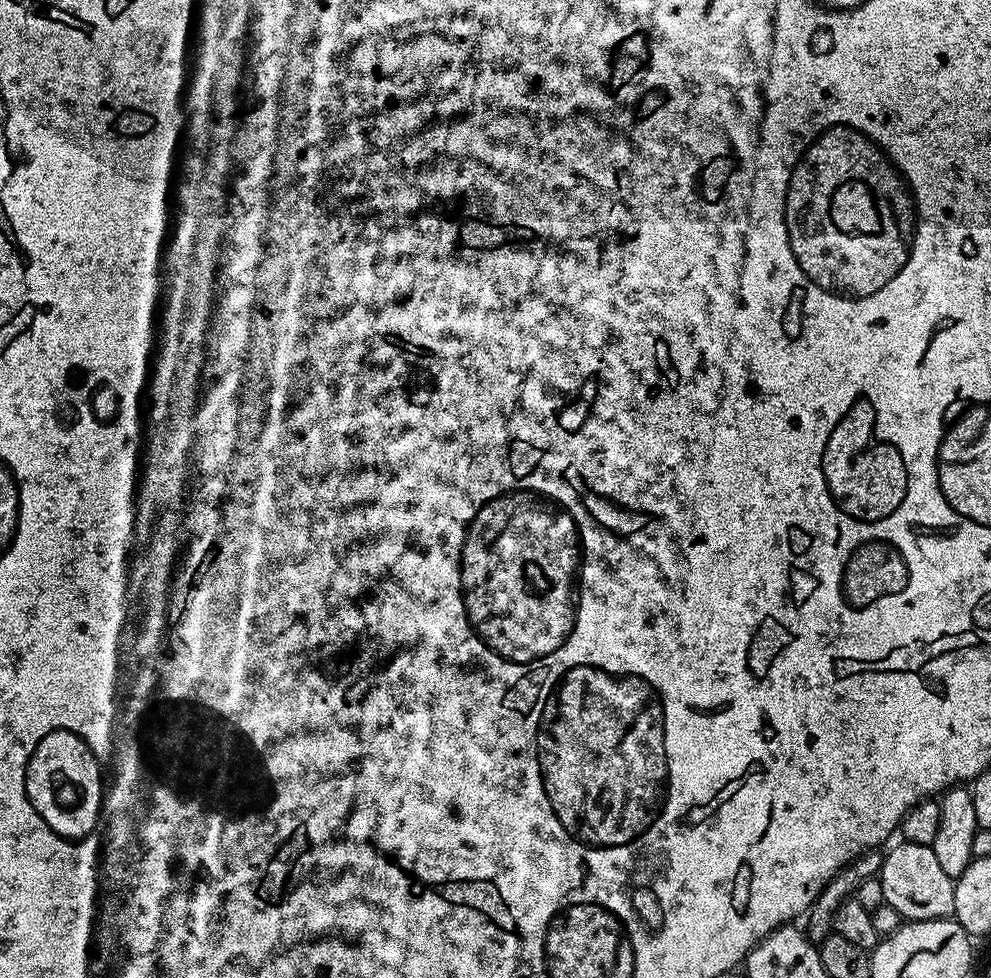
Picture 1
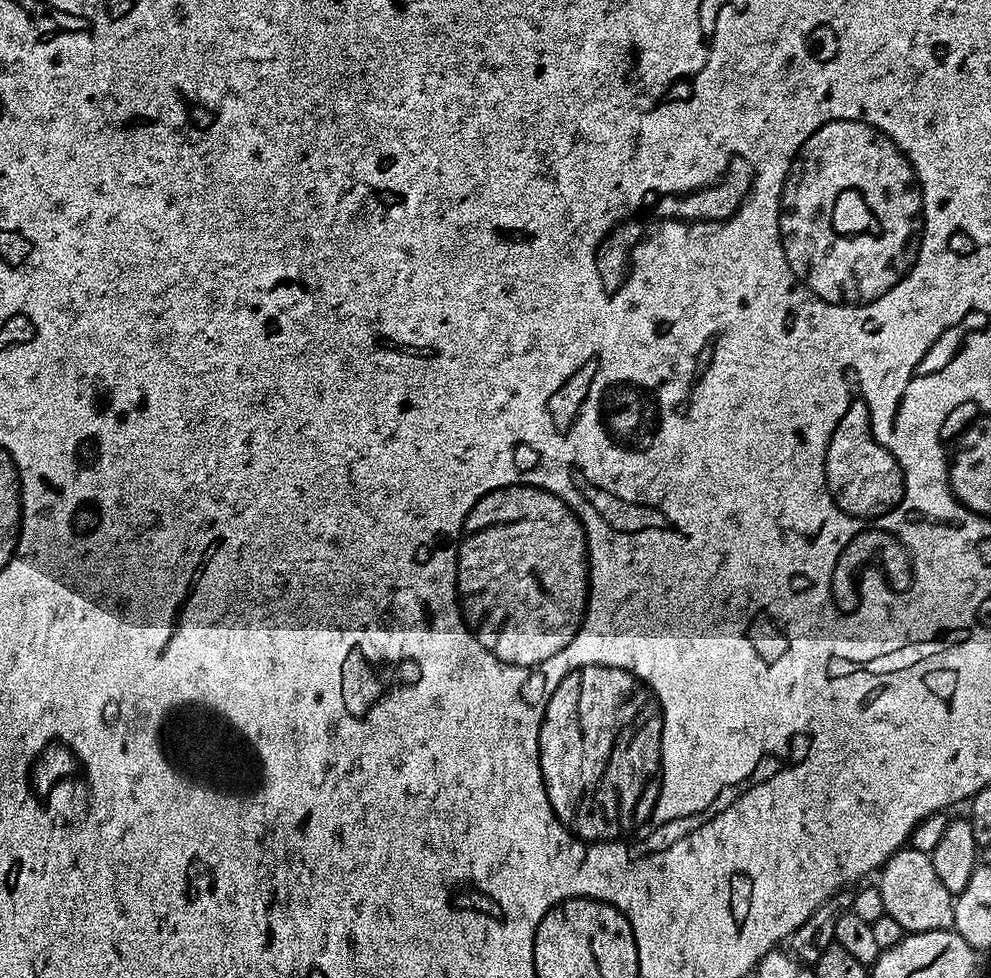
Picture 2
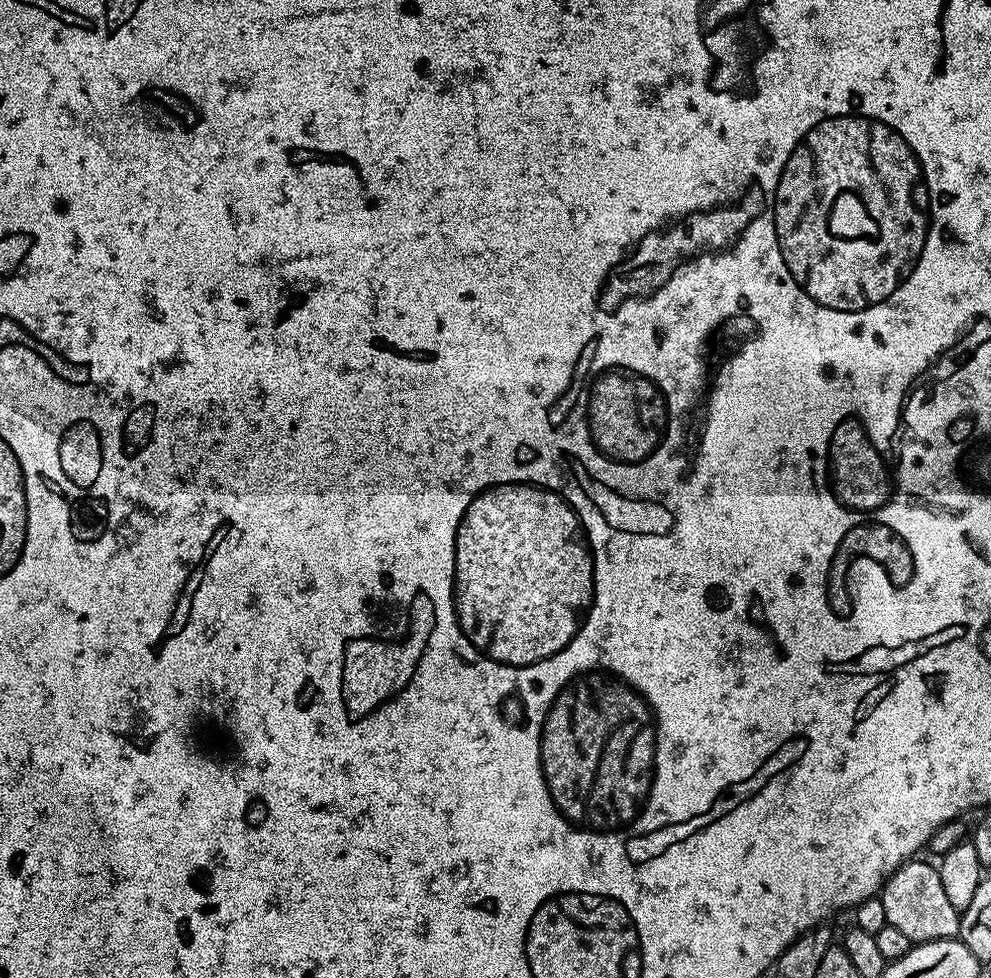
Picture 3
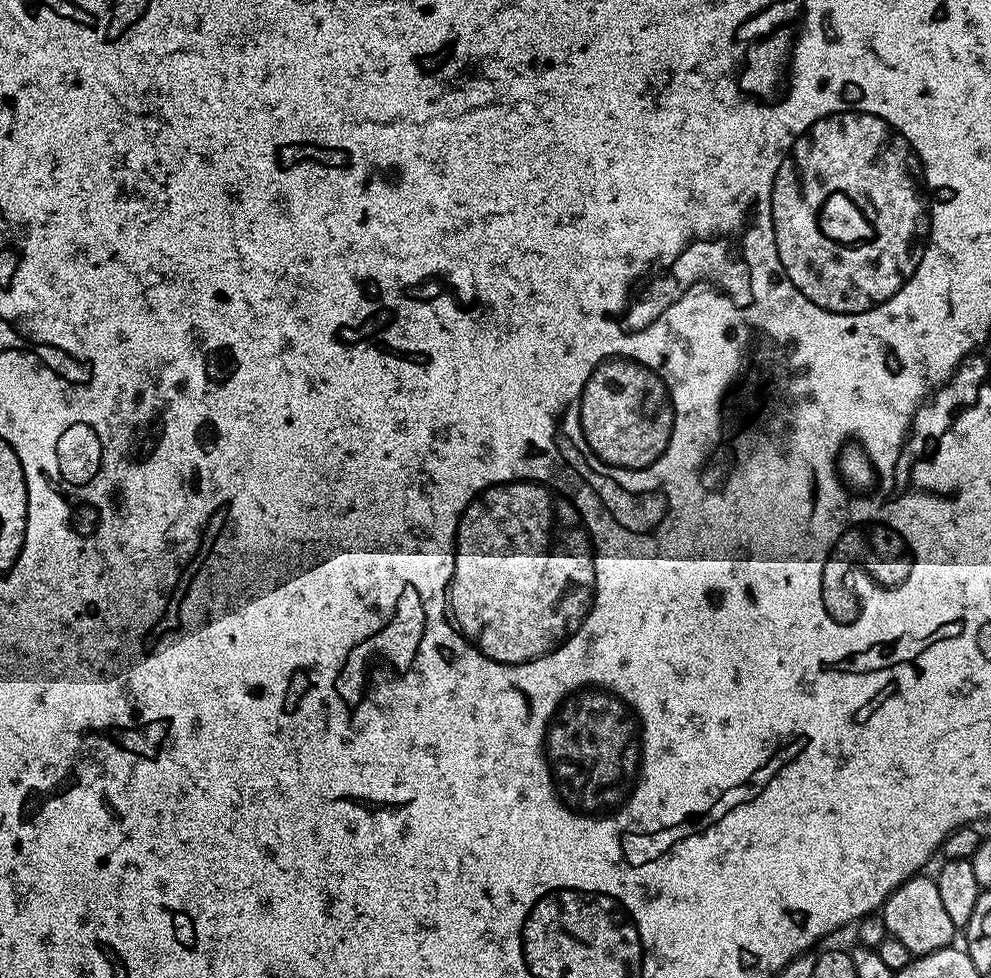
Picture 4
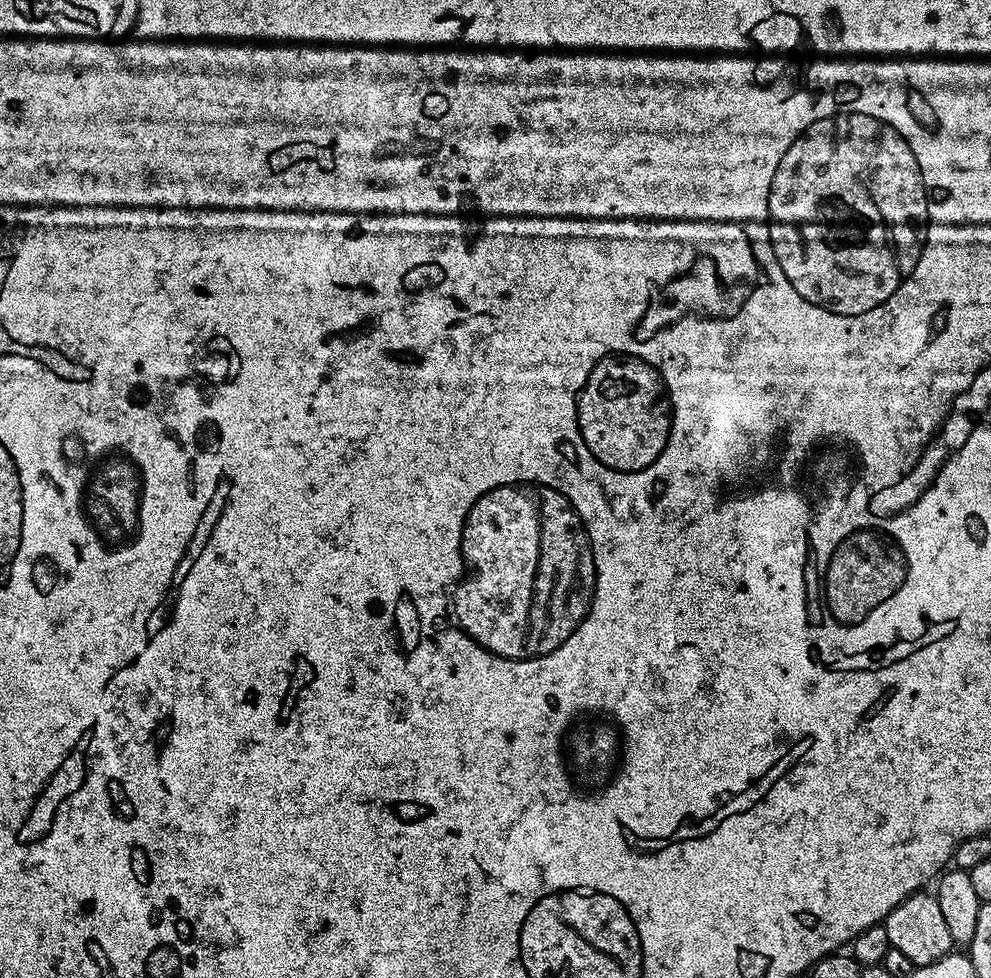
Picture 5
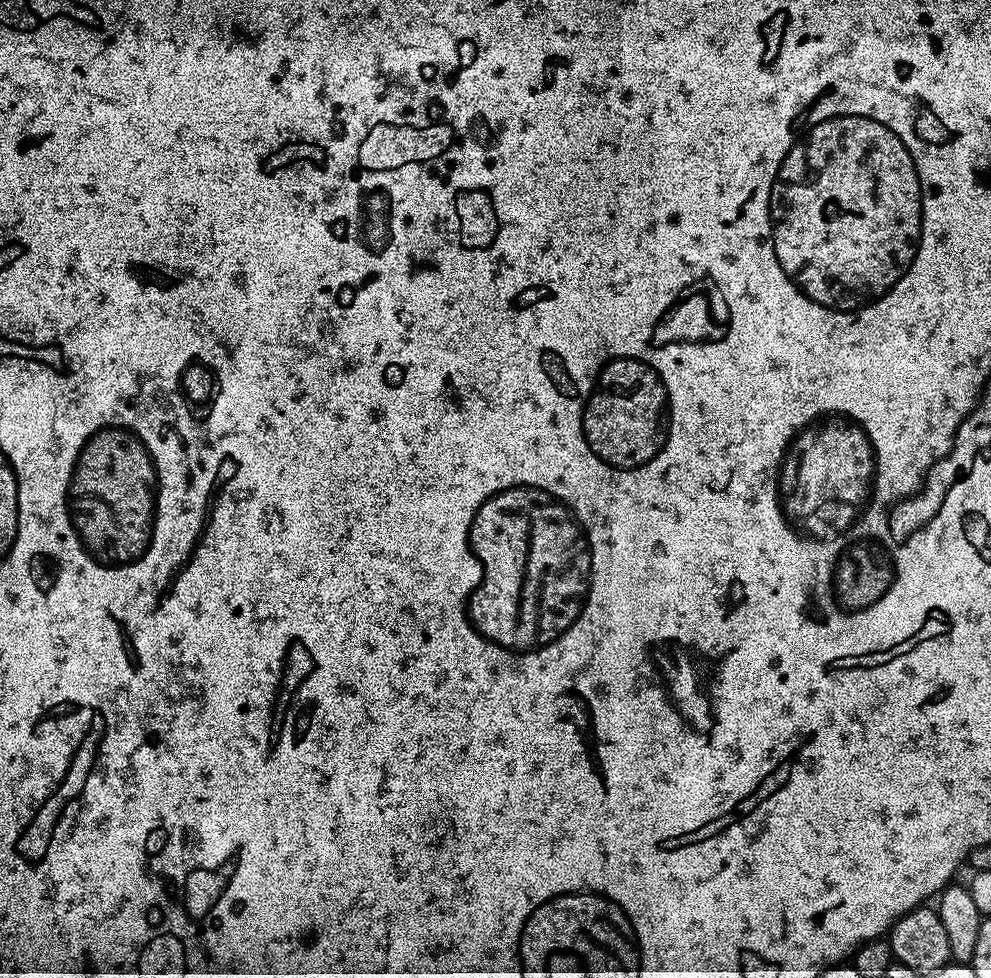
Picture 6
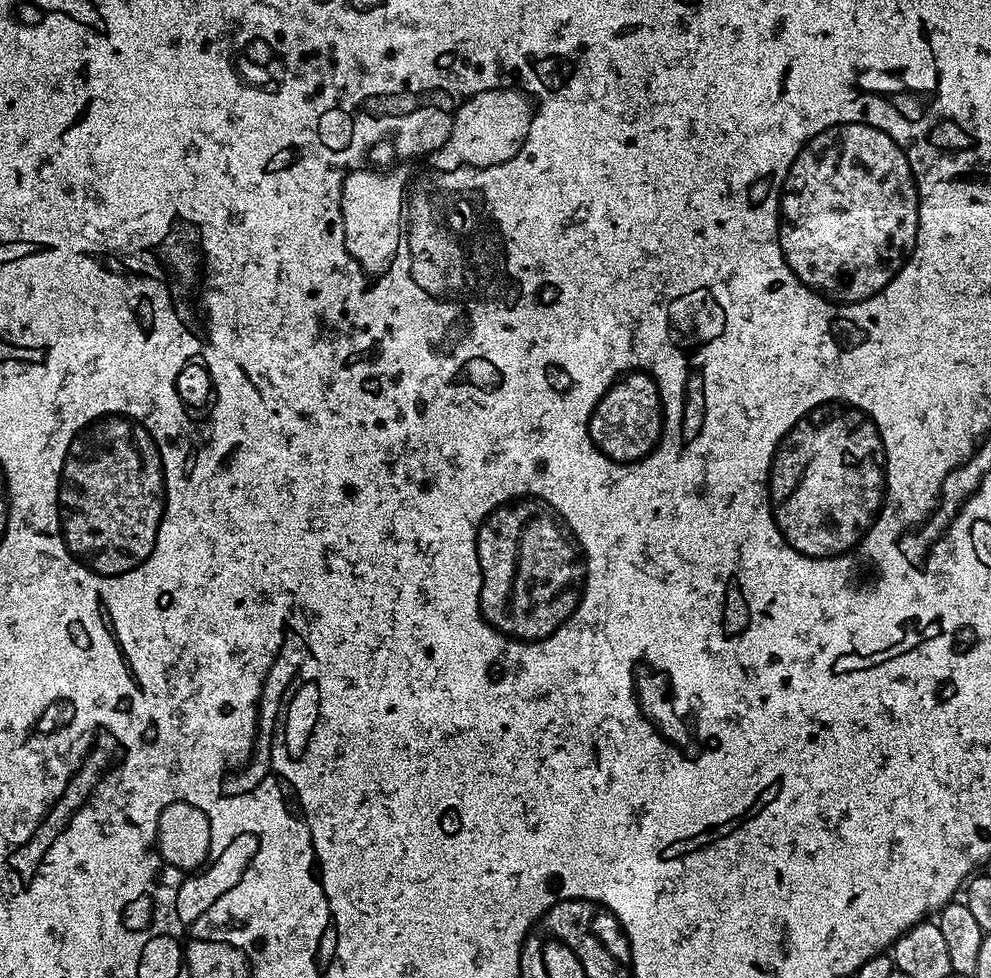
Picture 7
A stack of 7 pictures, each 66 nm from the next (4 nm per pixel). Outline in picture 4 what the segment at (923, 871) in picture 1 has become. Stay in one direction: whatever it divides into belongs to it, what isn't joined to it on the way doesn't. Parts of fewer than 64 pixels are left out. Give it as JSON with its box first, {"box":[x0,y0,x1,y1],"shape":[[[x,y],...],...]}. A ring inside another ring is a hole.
{"box":[882,874,958,957],"shape":[[[917,874],[902,882],[902,886],[898,886],[888,895],[882,909],[888,935],[898,938],[913,957],[925,956],[938,949],[951,947],[955,941],[953,939],[958,936],[958,929],[946,915],[935,879],[931,875],[924,875]]]}

